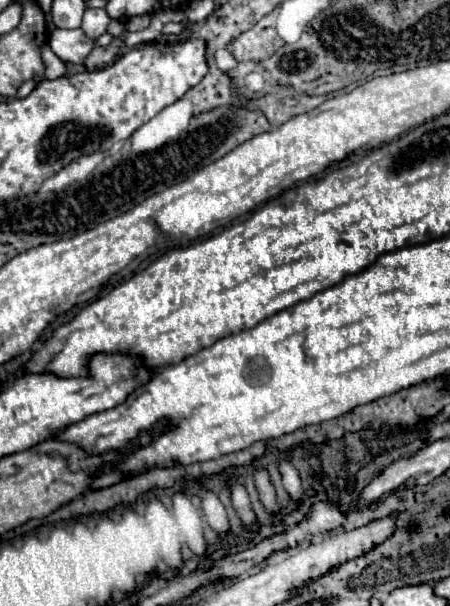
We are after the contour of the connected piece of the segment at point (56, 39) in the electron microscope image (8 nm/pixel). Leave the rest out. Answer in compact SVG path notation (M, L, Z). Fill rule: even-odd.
M57 28L51 34L51 48L63 62L83 64L83 60L95 48L95 42L87 38L81 28L75 28L75 30Z

